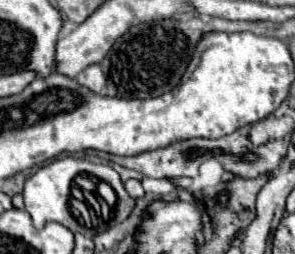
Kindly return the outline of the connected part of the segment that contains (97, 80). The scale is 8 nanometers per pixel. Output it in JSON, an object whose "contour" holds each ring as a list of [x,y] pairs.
{"contour":[[[89,65],[79,73],[79,83],[91,89],[93,93],[103,93],[105,91],[105,75],[99,65]]]}

